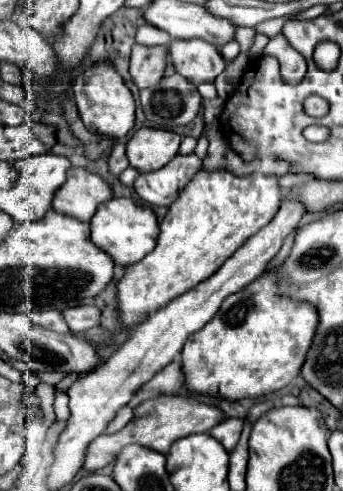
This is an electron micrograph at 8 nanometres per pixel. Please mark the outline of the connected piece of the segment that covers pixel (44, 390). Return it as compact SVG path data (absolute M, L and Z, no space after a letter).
M41 382L37 386L37 396L41 402L41 408L45 416L46 427L50 427L56 420L53 403L55 400L55 386Z

